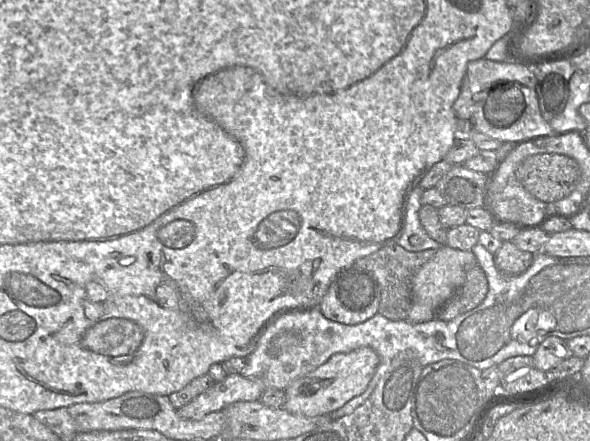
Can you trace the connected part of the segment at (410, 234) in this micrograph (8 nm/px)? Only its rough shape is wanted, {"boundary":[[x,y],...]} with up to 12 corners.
{"boundary":[[424,189],[410,192],[403,231],[395,241],[407,251],[443,246],[420,222]]}

